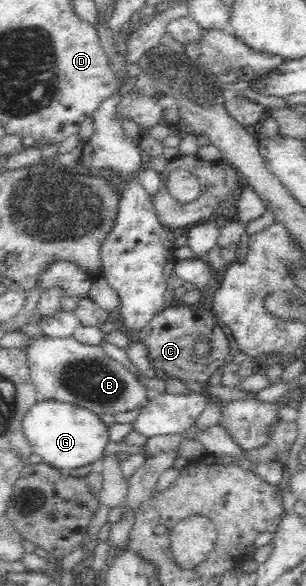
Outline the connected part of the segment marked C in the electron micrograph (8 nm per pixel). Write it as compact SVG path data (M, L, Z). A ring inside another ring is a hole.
M197 305L168 306L161 310L138 333L138 343L142 343L148 349L148 361L154 368L157 376L183 380L199 381L201 384L214 374L218 368L230 359L230 346L225 331L216 322L216 314L213 311ZM198 339L208 339L210 350L206 356L198 356L195 353L195 342Z

